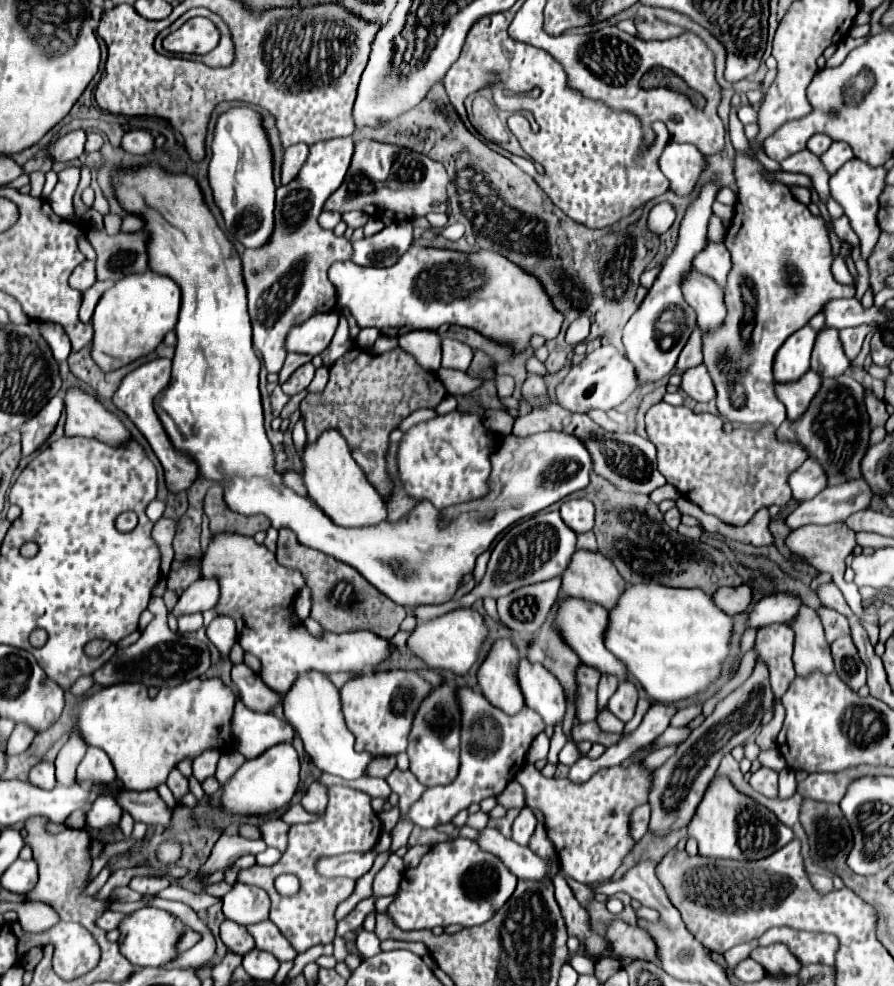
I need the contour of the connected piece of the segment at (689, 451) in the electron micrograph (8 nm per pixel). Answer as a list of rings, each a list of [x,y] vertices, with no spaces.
[[[666,402],[654,404],[646,412],[646,432],[648,438],[658,448],[658,470],[668,480],[668,484],[676,486],[678,492],[688,498],[690,502],[698,504],[704,512],[722,516],[724,512],[730,514],[728,524],[746,524],[756,510],[762,506],[786,506],[792,498],[788,476],[794,472],[808,454],[802,450],[802,446],[792,442],[780,442],[776,438],[774,426],[762,426],[760,430],[750,428],[736,428],[736,432],[724,432],[724,422],[720,416],[714,414],[696,414],[686,406],[670,406]]]

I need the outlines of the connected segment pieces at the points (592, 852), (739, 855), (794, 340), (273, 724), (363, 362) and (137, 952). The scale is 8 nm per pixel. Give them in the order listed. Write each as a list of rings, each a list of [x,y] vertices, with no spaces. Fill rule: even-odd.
[[[526,764],[516,774],[516,780],[524,786],[526,804],[542,810],[546,832],[558,850],[562,872],[584,884],[610,880],[622,858],[634,846],[628,834],[628,816],[636,806],[648,802],[652,772],[644,770],[642,764],[630,768],[614,766],[596,772],[584,784],[574,784],[568,778],[546,778],[534,764]]]
[[[714,778],[708,786],[688,834],[698,840],[700,856],[726,860],[762,860],[794,840],[794,832],[784,826],[768,808],[740,794],[728,778]]]
[[[804,326],[802,330],[794,332],[788,342],[778,350],[774,358],[774,378],[780,384],[796,382],[796,378],[802,378],[810,370],[816,336],[818,334],[810,326]]]
[[[238,700],[232,716],[232,736],[242,756],[256,758],[270,746],[292,740],[294,728],[274,714],[254,712]]]
[[[396,346],[384,354],[370,354],[358,348],[348,350],[330,366],[330,380],[324,392],[308,394],[300,404],[300,414],[308,432],[308,442],[316,442],[326,430],[338,430],[348,446],[356,464],[364,470],[374,488],[388,498],[388,476],[384,454],[388,448],[390,432],[418,408],[434,408],[444,400],[446,388],[434,372],[424,370],[416,358],[404,348]]]
[[[142,908],[136,910],[134,914],[130,914],[126,920],[122,920],[120,924],[120,952],[134,964],[140,968],[162,968],[168,962],[172,962],[178,956],[178,940],[182,936],[182,930],[178,930],[176,926],[176,916],[166,912],[166,910],[158,910],[158,908]]]

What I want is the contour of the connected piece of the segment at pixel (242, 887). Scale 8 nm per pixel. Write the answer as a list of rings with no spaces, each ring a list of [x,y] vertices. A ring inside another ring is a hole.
[[[234,882],[232,890],[222,896],[224,916],[238,924],[254,924],[268,918],[268,894],[262,888]]]

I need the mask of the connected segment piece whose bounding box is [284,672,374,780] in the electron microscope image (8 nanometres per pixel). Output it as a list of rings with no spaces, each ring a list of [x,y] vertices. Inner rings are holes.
[[[320,672],[302,674],[284,696],[284,716],[300,732],[304,750],[310,754],[310,758],[322,772],[340,776],[344,780],[358,780],[368,776],[368,766],[374,756],[368,752],[354,750],[354,734],[348,730],[340,712],[338,688],[332,686],[328,676]]]

